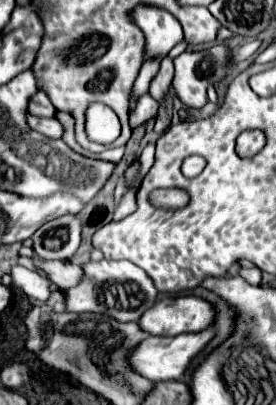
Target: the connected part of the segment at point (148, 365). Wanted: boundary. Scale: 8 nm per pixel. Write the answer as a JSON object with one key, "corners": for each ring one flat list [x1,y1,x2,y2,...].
{"corners":[[204,329,200,333,182,333,176,337,148,337,144,341,138,343,138,347,134,347,128,355,128,367,150,379,150,381,170,381,170,379,182,379,184,371,190,365,190,359,202,351,202,347,214,337,214,331]]}

